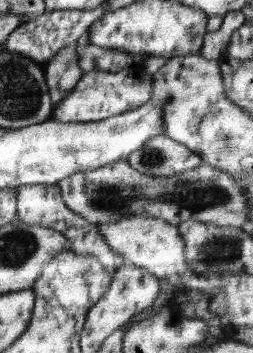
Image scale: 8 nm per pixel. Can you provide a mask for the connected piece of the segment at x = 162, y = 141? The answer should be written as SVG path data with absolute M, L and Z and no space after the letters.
M165 134L148 140L127 159L130 167L138 173L154 176L174 176L200 167L202 159Z

